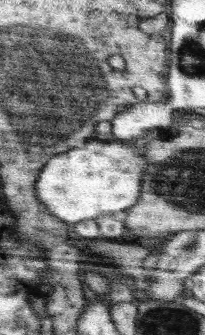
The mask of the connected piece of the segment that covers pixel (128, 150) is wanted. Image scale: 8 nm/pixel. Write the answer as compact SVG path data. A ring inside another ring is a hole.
M92 136L92 138L98 138L98 140L90 140L88 144L84 144L80 148L50 158L50 161L42 168L39 180L36 180L34 186L36 197L40 199L40 203L44 204L46 209L51 210L53 216L67 225L76 225L84 220L95 220L98 216L107 213L128 210L140 198L142 176L144 176L144 170L148 166L148 160L144 156L145 148L134 146L134 141L116 141L104 138L110 142L100 142L102 137Z

